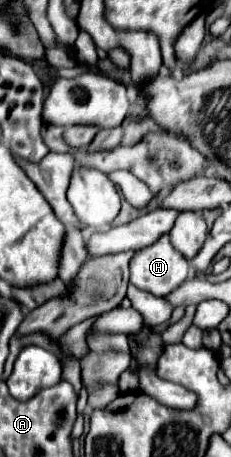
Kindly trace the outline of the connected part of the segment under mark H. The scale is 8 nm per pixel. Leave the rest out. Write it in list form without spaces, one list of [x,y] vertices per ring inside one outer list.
[[[164,234],[154,246],[142,248],[130,262],[130,282],[154,296],[168,296],[188,278],[188,260],[170,244]]]

